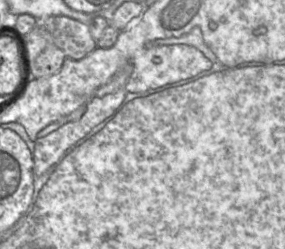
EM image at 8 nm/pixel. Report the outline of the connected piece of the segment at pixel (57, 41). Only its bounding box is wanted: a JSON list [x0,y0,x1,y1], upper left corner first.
[24,16,97,80]

